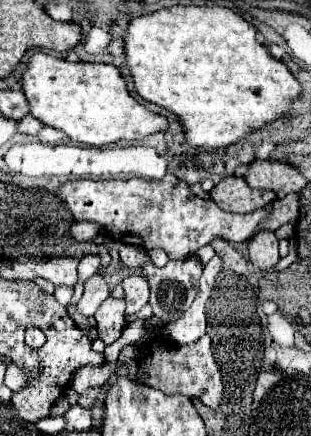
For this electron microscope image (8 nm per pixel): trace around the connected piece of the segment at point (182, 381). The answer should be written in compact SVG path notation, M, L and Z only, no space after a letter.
M207 334L193 344L185 344L179 348L171 342L167 342L165 346L163 340L151 342L143 348L143 360L139 364L147 374L145 384L151 388L159 388L165 394L183 394L189 398L197 396L211 410L217 410L223 400L223 380L211 352L211 338Z

